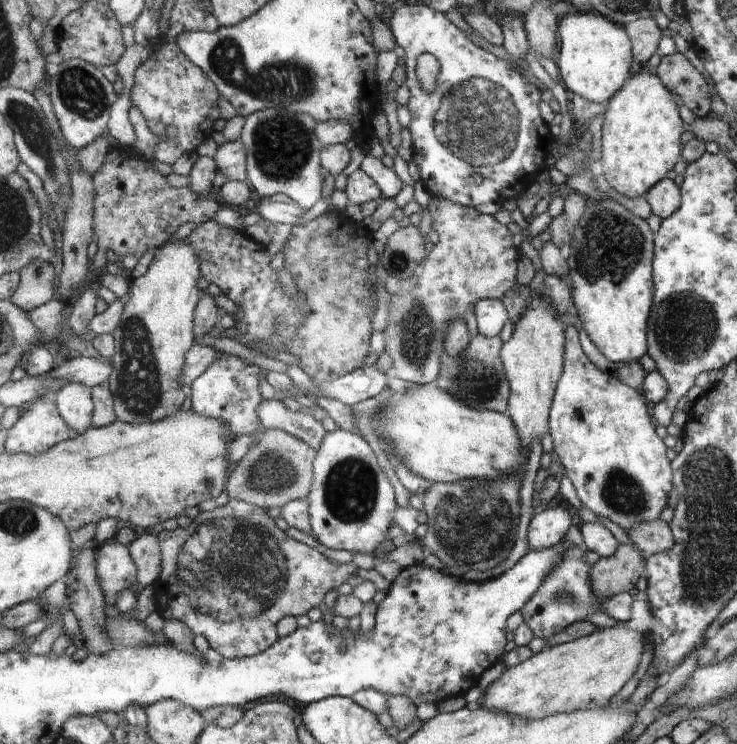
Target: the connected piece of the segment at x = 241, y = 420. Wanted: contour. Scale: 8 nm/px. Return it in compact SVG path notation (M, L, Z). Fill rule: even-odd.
M220 352L210 368L195 380L190 390L192 408L202 415L224 419L235 436L258 430L261 428L261 422L257 415L257 408L263 401L258 386L261 372L266 376L266 371L261 370L254 363Z

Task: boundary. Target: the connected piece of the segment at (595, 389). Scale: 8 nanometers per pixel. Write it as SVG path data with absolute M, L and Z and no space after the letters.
M566 322L565 326L565 364L564 372L561 374L560 382L558 382L556 396L553 398L552 412L549 414L549 433L553 438L553 448L556 454L560 457L560 462L564 465L566 474L568 474L576 494L582 502L582 507L588 507L596 516L606 516L610 518L614 524L618 524L624 530L634 529L641 522L654 521L661 516L662 510L666 506L666 498L668 498L668 492L672 490L672 471L670 468L670 462L666 458L666 446L662 442L662 438L656 436L656 430L654 430L654 424L652 424L652 418L648 414L648 408L646 408L646 401L640 392L636 392L636 389L632 390L630 386L625 385L619 378L610 376L610 373L604 374L602 370L598 370L588 358L586 354L582 352L580 348L580 342L578 342L578 330L574 326L570 326Z

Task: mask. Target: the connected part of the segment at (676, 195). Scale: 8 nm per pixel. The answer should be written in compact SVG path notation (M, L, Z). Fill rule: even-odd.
M670 178L658 181L644 194L644 197L650 204L652 212L661 220L676 213L681 206L681 190Z

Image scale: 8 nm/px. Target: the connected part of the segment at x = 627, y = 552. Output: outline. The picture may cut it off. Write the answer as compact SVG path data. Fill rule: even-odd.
M621 542L612 556L600 557L591 566L590 580L593 590L603 601L616 593L635 591L638 578L646 576L646 569L641 550L628 542Z

